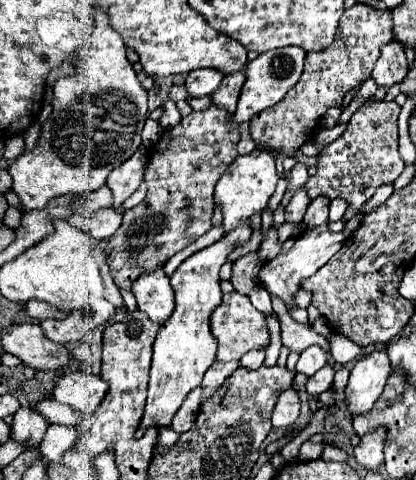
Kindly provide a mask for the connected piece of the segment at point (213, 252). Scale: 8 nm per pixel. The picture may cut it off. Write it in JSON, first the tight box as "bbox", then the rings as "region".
{"bbox":[135,222,251,436],"region":[[[243,222],[233,232],[225,234],[219,242],[189,256],[171,276],[171,286],[175,290],[175,310],[161,324],[153,344],[149,396],[147,396],[143,420],[135,432],[137,436],[143,436],[147,428],[171,426],[175,412],[181,408],[189,392],[201,386],[203,374],[215,362],[217,342],[209,330],[209,318],[211,318],[211,312],[221,304],[221,296],[223,296],[219,288],[219,268],[227,260],[227,254],[233,250],[233,246],[237,242],[245,242],[249,236],[251,236],[251,226]]]}

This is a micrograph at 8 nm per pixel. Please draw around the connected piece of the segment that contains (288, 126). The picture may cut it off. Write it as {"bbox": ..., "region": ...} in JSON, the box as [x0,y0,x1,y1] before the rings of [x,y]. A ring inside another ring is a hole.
{"bbox":[251,4,393,156],"region":[[[365,4],[347,8],[339,20],[339,30],[333,44],[307,54],[305,72],[299,84],[287,92],[287,100],[267,112],[259,112],[259,116],[251,120],[251,136],[257,146],[283,152],[283,156],[295,156],[297,148],[301,148],[311,138],[311,132],[319,128],[323,114],[333,106],[341,106],[347,92],[371,78],[371,70],[381,56],[381,46],[391,40],[393,32],[389,10],[377,10]]]}

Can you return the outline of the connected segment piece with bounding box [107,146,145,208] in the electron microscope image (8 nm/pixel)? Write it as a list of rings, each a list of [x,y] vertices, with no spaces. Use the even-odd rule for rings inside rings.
[[[141,146],[135,156],[131,156],[123,166],[115,168],[109,178],[107,178],[107,186],[113,192],[115,198],[115,208],[121,208],[121,204],[139,188],[139,184],[143,182],[145,176],[145,162],[143,162],[143,154],[145,146]]]

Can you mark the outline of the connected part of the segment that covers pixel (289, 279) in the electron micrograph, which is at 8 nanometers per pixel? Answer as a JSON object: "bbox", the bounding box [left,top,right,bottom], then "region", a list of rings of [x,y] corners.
{"bbox":[259,224,345,312],"region":[[[327,224],[319,226],[319,228],[309,228],[309,230],[303,230],[299,234],[299,238],[295,238],[295,244],[289,248],[289,250],[283,250],[281,254],[277,254],[273,260],[269,260],[267,264],[261,266],[261,272],[259,272],[259,280],[261,284],[265,286],[265,290],[271,294],[271,296],[277,296],[281,298],[289,312],[297,310],[295,306],[295,294],[299,292],[301,288],[301,282],[309,276],[313,276],[323,264],[327,264],[335,252],[339,252],[339,248],[343,246],[345,242],[345,236],[343,234],[333,234]]]}

